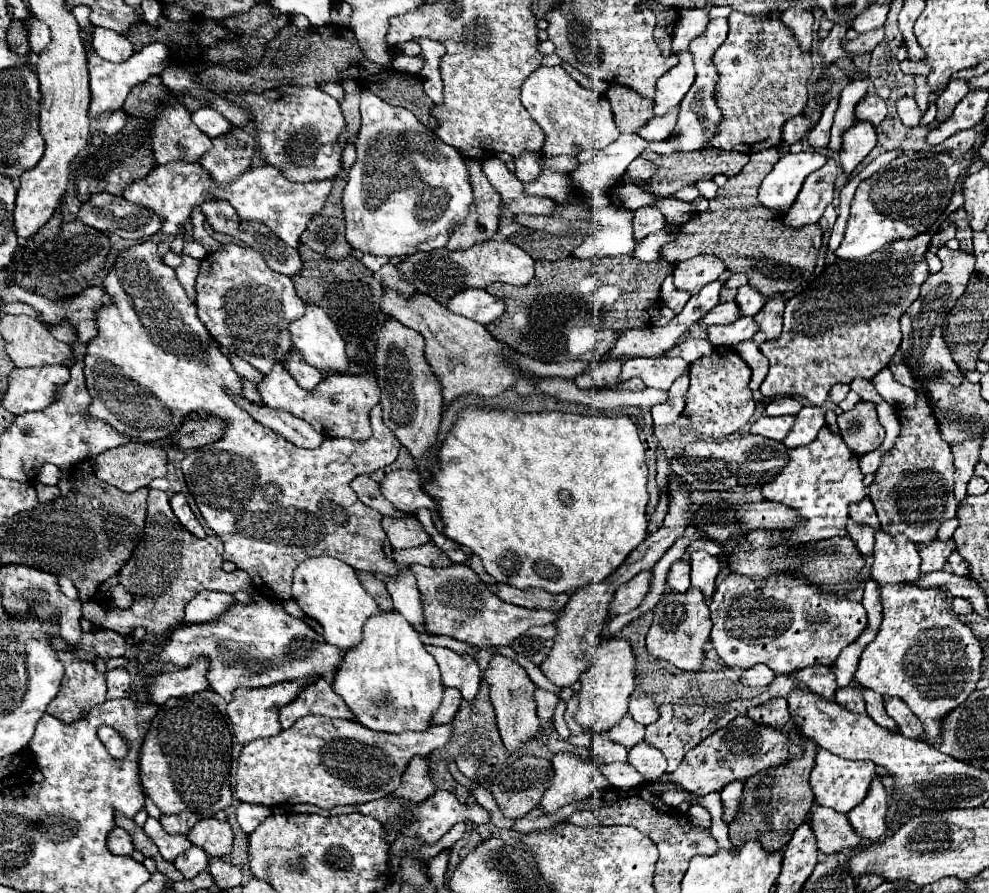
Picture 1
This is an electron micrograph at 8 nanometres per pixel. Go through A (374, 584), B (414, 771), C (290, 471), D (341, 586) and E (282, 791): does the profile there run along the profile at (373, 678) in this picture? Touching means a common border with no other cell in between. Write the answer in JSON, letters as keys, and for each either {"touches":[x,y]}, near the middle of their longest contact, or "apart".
{"A":{"touches":[387,612]},"B":"apart","C":{"touches":[406,620]},"D":{"touches":[362,630]},"E":{"touches":[392,732]}}

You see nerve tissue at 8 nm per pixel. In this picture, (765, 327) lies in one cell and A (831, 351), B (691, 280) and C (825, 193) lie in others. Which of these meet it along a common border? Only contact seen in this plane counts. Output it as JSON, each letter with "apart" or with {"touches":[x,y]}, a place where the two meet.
{"A":{"touches":[781,324]},"B":"apart","C":"apart"}

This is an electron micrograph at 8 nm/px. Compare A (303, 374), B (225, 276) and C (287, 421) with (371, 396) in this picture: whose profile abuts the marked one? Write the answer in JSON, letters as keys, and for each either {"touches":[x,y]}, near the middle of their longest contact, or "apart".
{"A":{"touches":[298,383]},"B":{"touches":[273,366]},"C":{"touches":[298,418]}}

